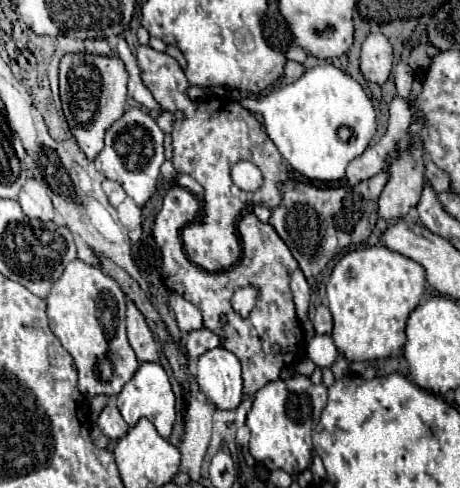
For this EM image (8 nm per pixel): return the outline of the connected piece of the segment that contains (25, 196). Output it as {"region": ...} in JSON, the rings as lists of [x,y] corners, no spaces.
{"region":[[[28,180],[22,186],[18,202],[20,202],[20,206],[28,218],[36,218],[42,222],[48,222],[54,218],[52,200],[50,200],[48,192],[44,190],[44,186],[36,180]]]}

